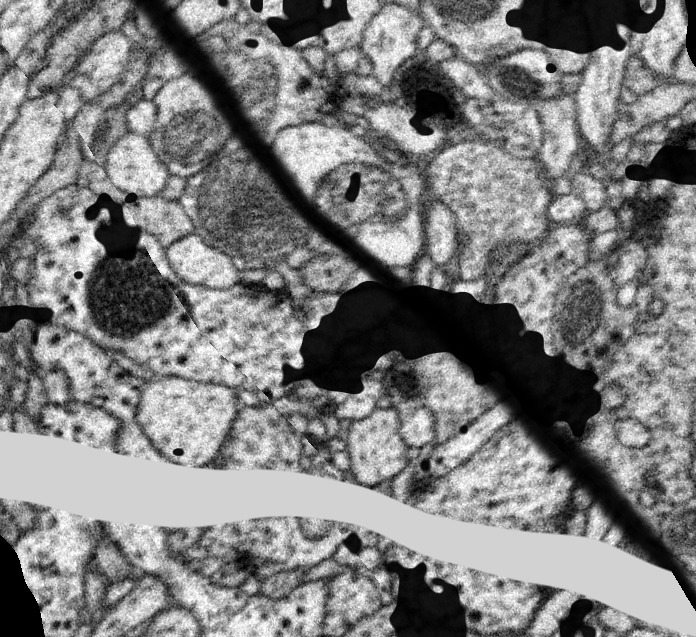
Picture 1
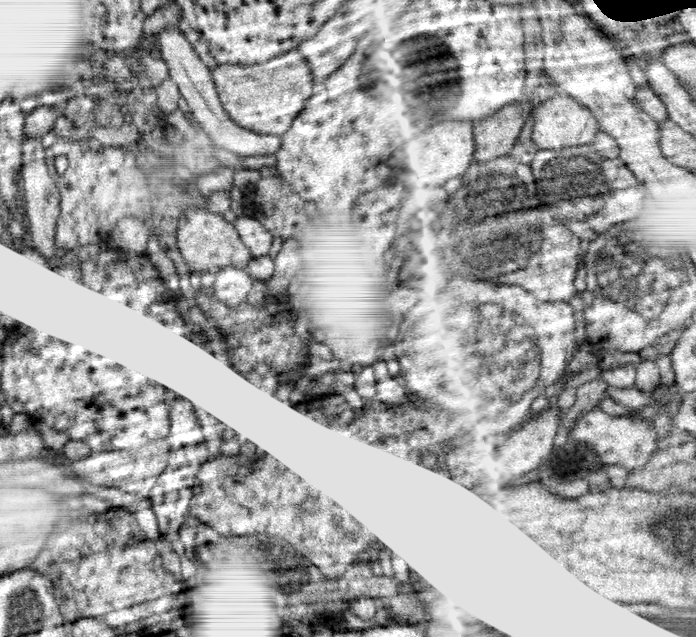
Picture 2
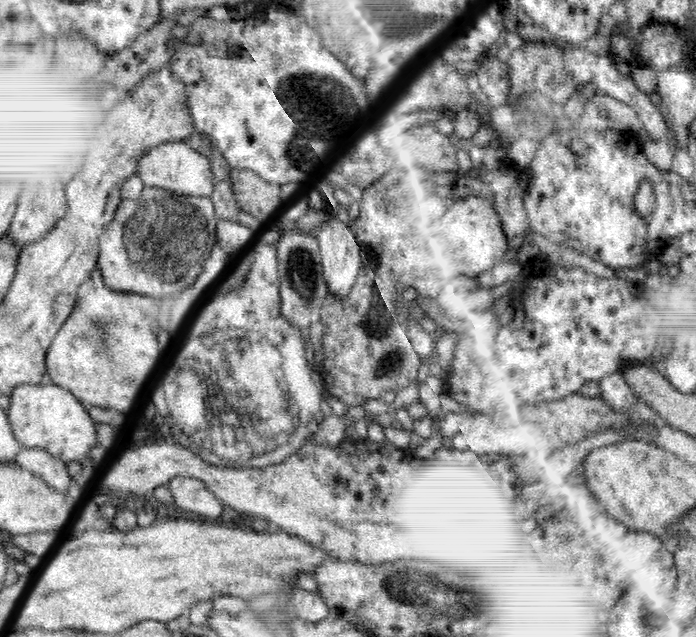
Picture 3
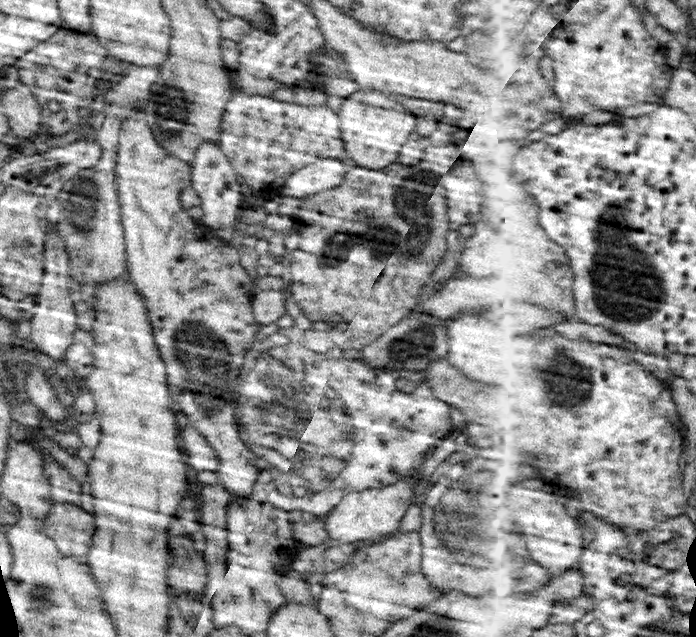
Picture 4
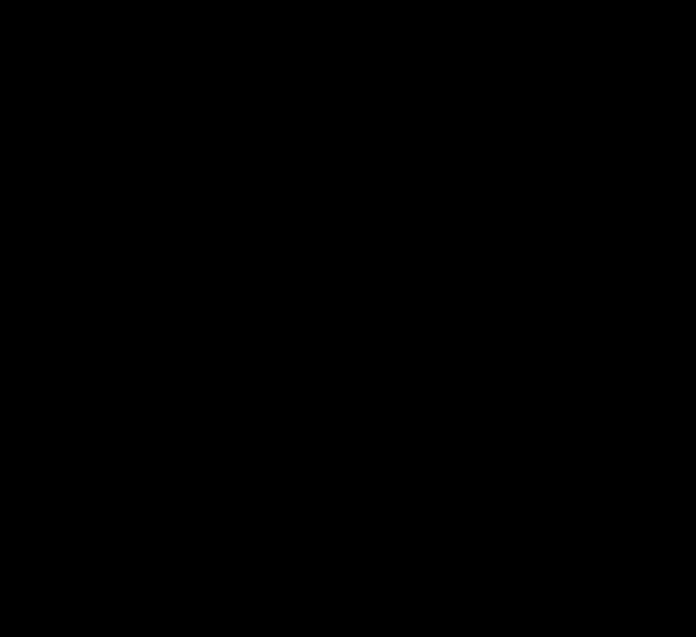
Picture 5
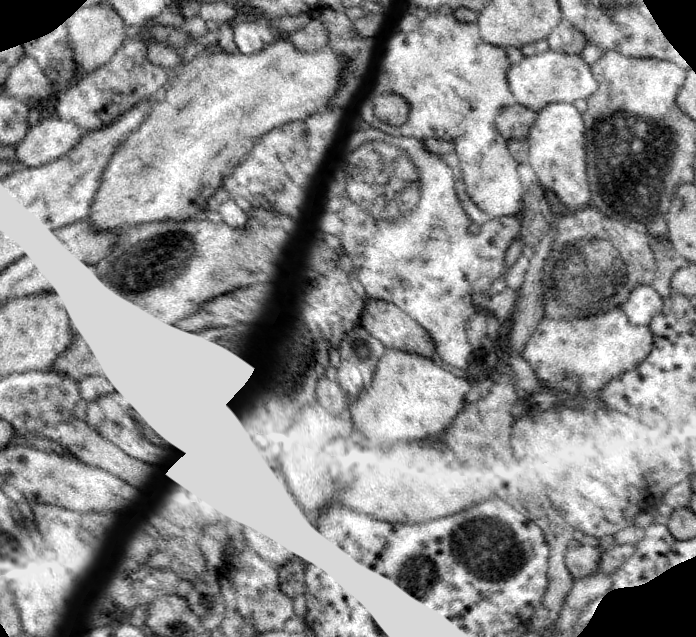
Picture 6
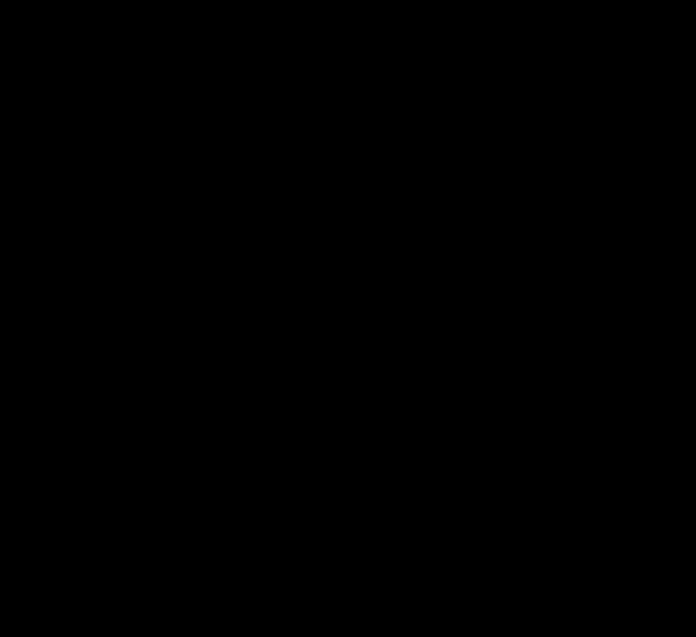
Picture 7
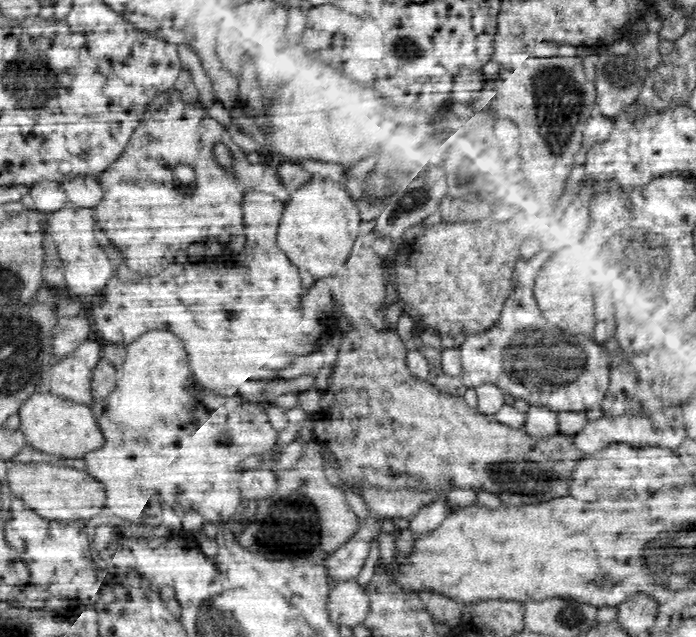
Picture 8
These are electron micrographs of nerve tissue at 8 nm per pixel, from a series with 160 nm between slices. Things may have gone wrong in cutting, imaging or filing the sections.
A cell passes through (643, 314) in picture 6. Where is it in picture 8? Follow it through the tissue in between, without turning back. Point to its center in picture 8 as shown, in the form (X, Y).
(83, 192)

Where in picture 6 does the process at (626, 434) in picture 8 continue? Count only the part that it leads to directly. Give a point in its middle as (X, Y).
(27, 401)

